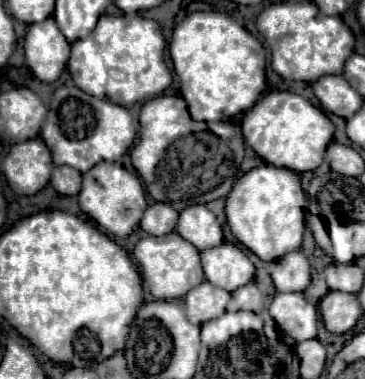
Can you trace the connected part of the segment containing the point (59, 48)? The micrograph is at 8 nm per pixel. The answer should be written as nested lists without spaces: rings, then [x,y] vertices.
[[[46,18],[44,22],[30,24],[24,42],[26,64],[34,72],[34,76],[42,82],[54,82],[70,56],[70,44],[62,38],[54,18]]]

